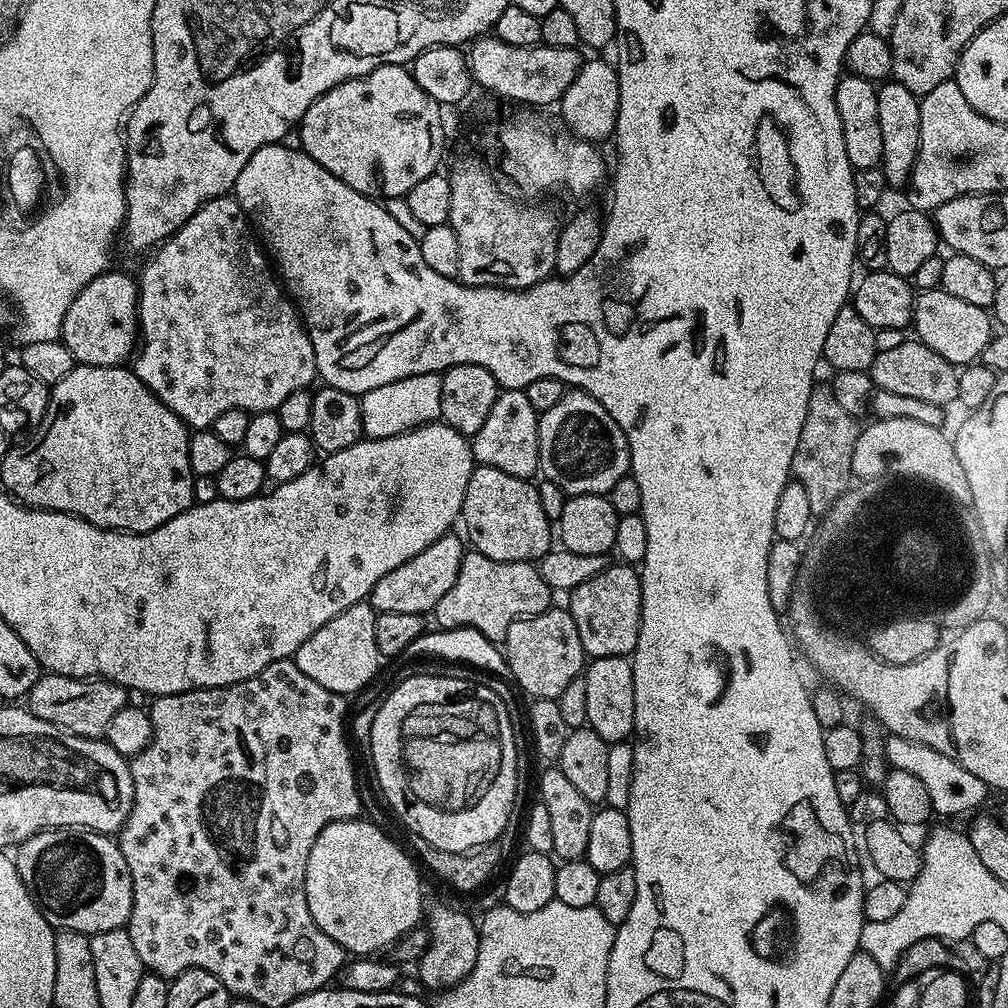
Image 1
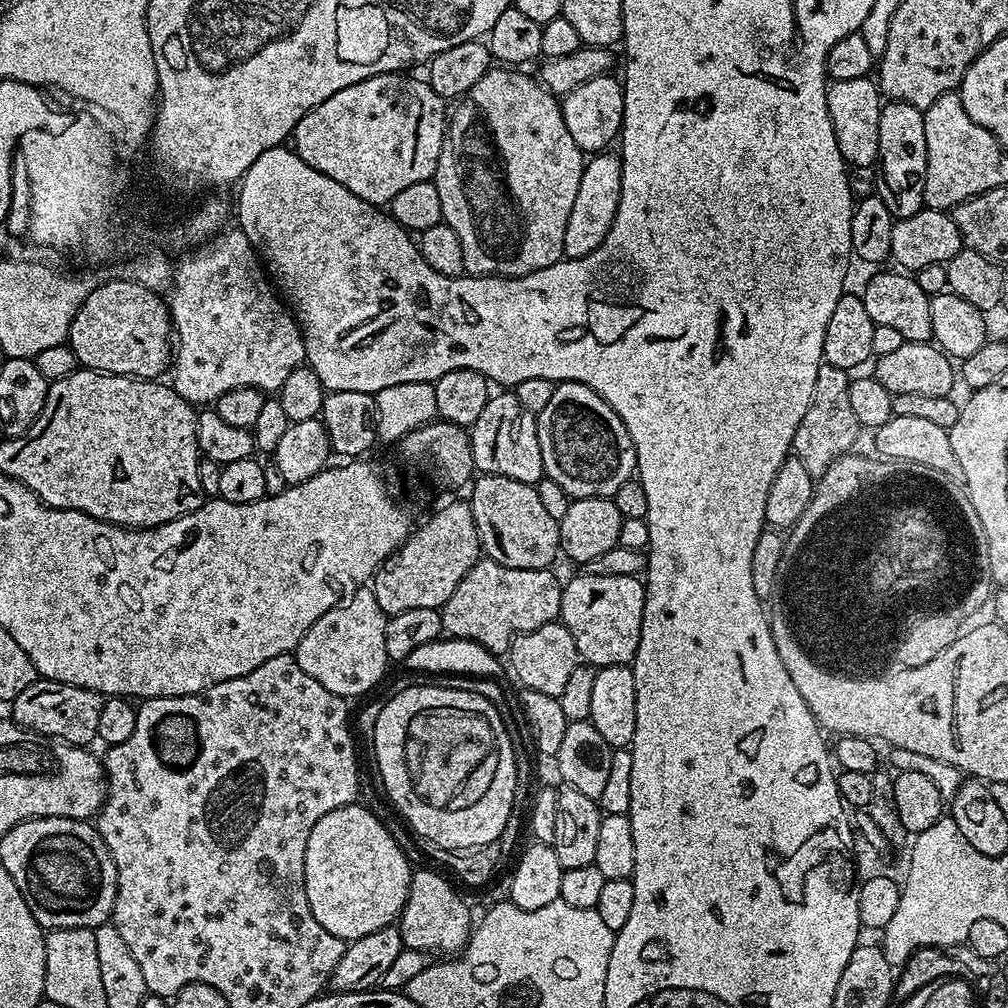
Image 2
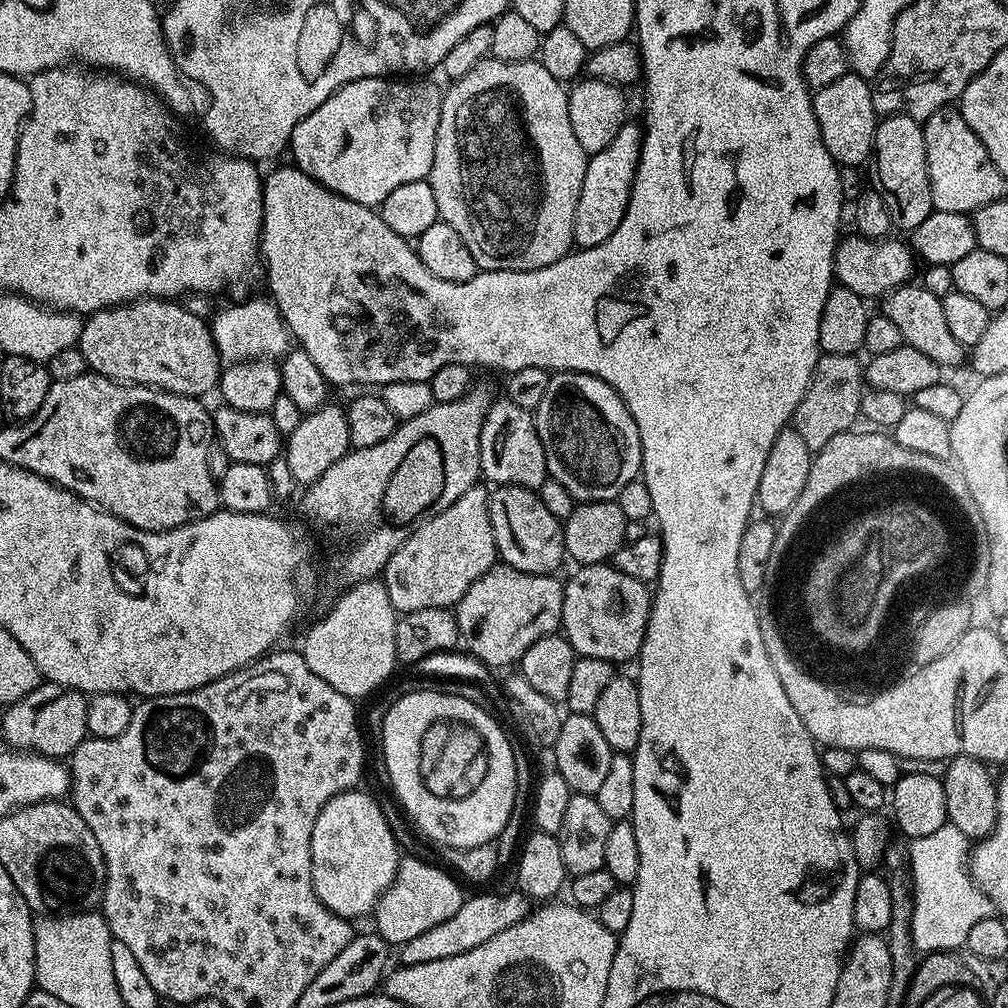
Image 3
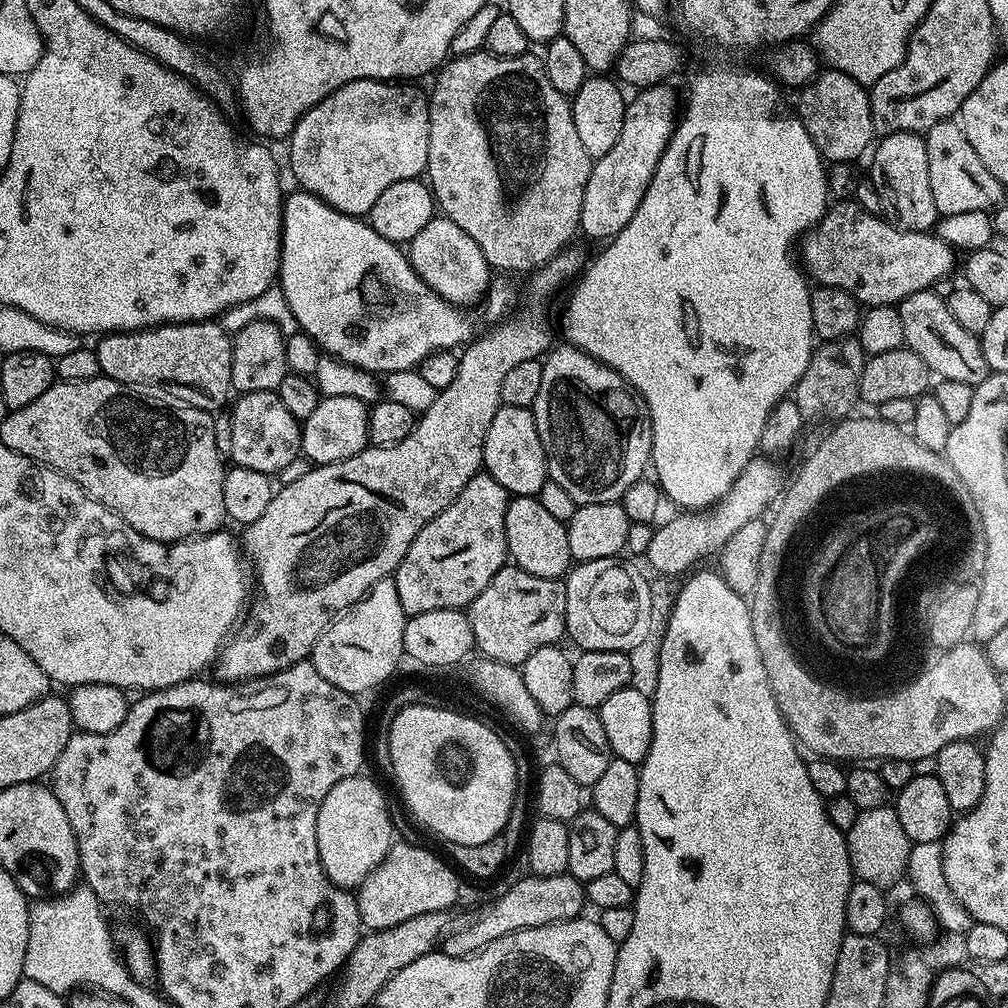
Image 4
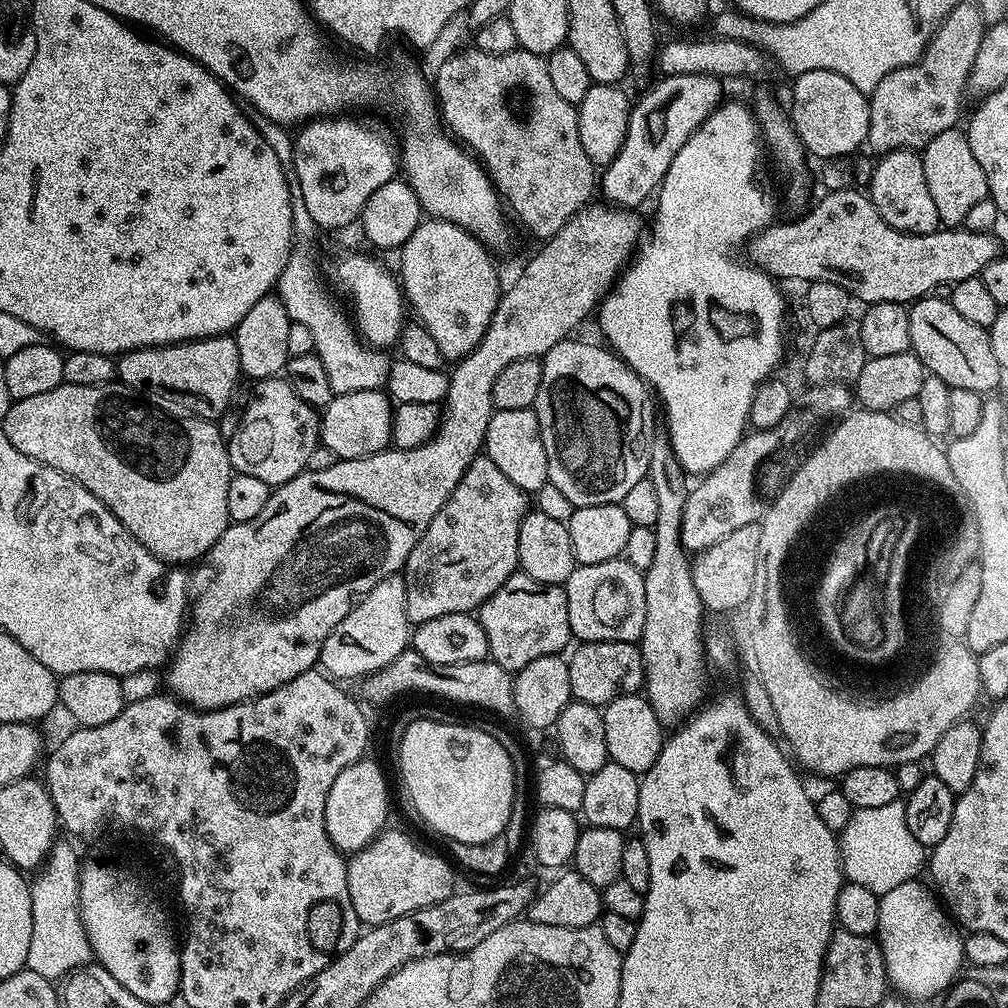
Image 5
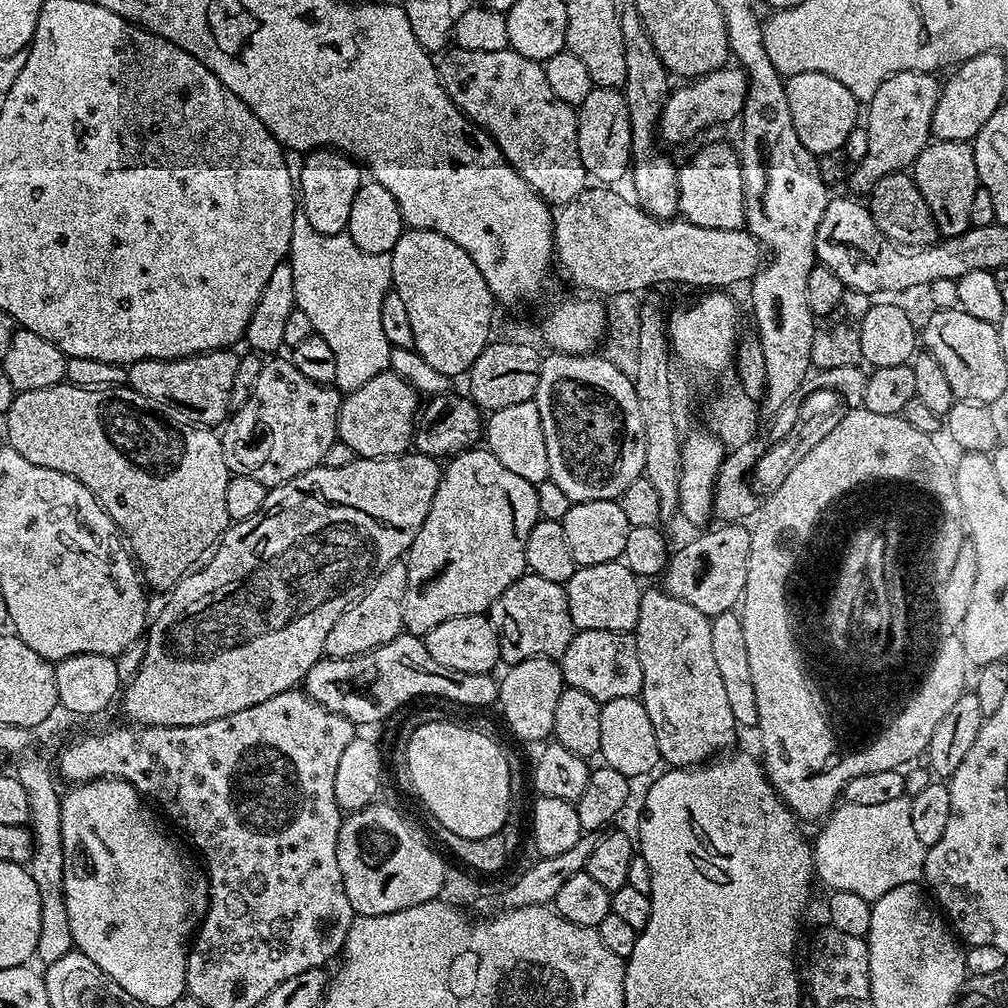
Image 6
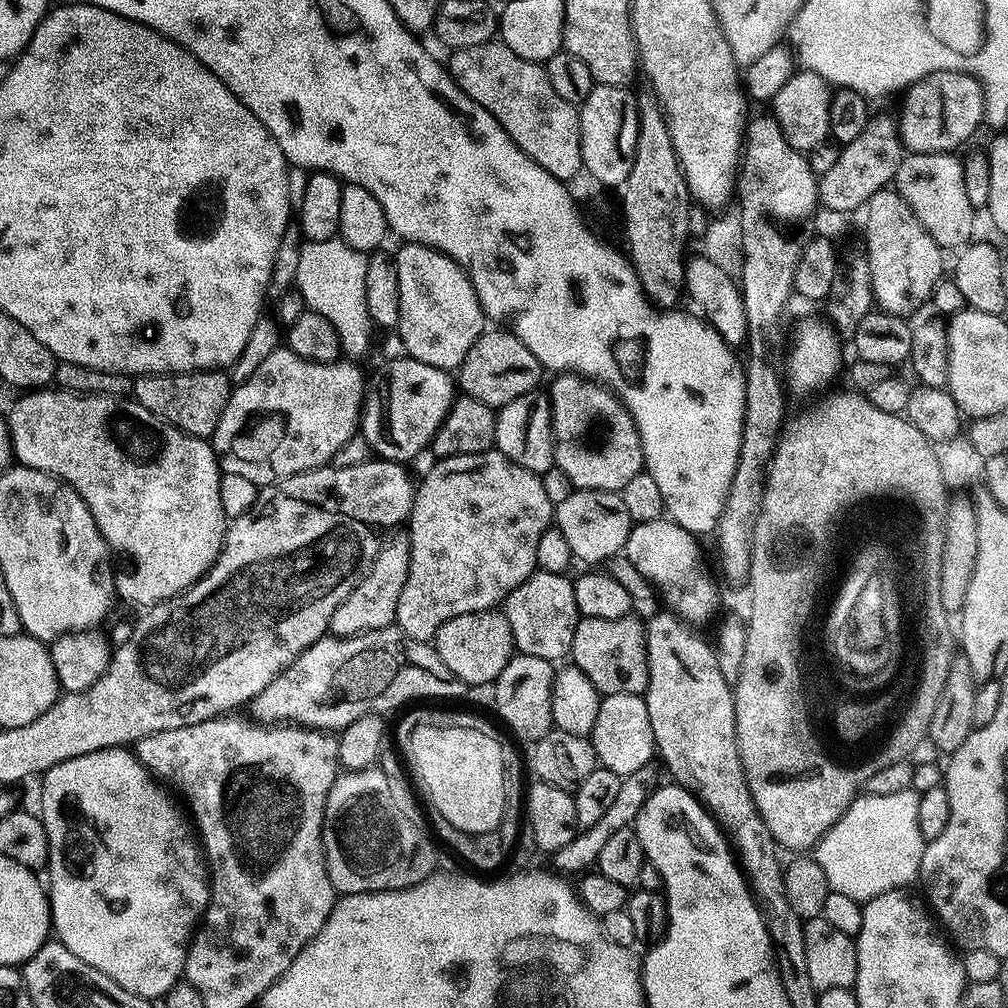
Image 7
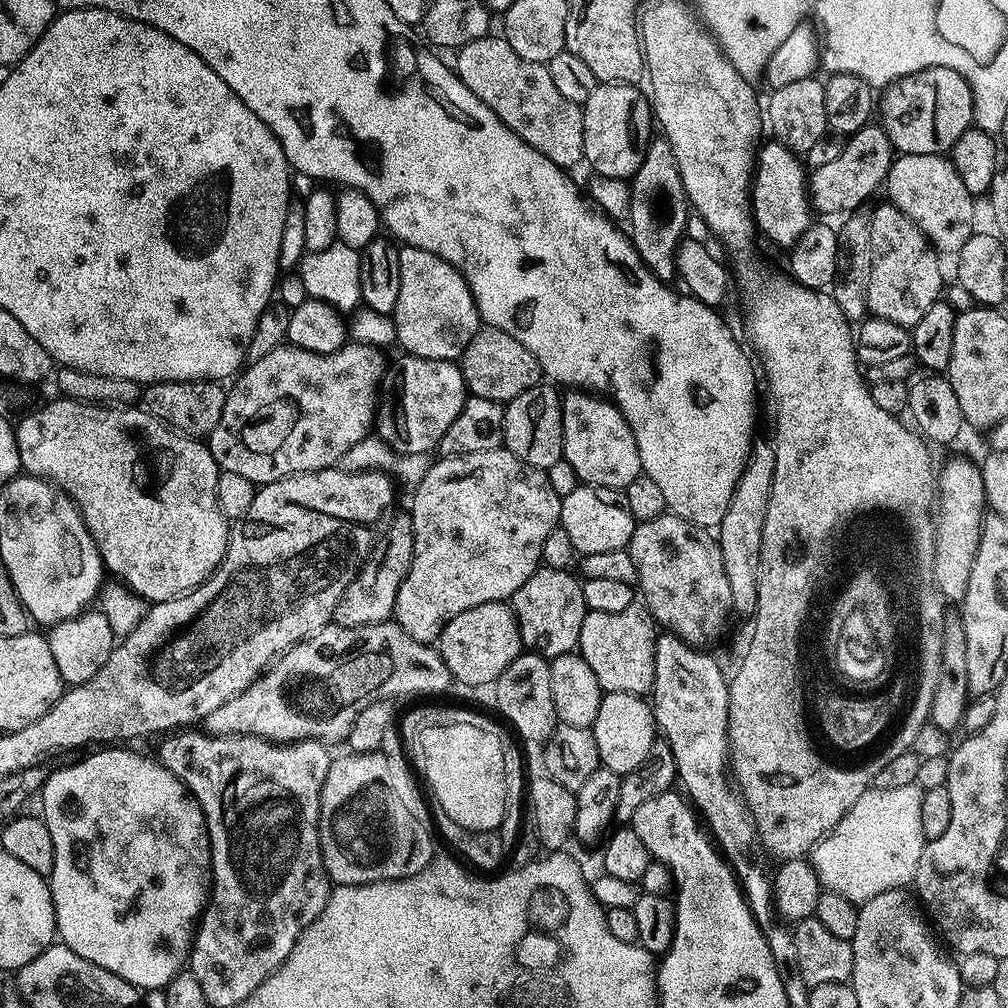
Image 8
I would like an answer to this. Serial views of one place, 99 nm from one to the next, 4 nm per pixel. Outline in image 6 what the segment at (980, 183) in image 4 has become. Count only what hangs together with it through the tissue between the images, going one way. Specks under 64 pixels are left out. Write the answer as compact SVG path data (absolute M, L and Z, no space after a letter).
M936 140L918 154L910 169L926 206L936 223L937 233L947 238L965 232L970 226L970 206L978 187L971 147L962 140Z

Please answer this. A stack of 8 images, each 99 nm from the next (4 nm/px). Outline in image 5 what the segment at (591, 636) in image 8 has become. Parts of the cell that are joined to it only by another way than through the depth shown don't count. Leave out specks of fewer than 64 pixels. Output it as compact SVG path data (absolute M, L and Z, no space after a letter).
M580 642L571 649L572 656L567 657L570 670L570 686L572 687L572 700L581 704L595 704L603 706L614 702L614 698L622 698L639 693L645 687L645 668L643 654L636 644L630 642Z

